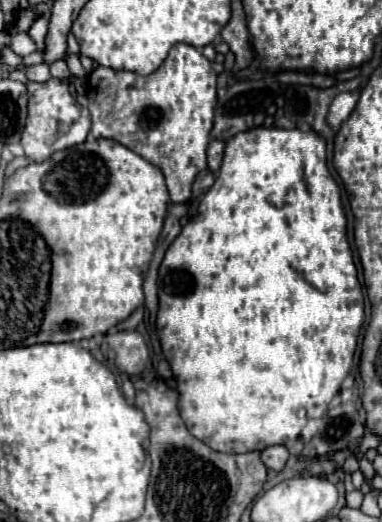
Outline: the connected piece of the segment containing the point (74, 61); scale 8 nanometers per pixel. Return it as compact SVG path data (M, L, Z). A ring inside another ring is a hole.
M68 55L66 57L66 63L68 63L68 69L70 69L70 73L76 77L76 79L86 79L88 77L88 73L86 73L86 69L82 67L82 63L80 63L80 59L76 57L76 55Z

